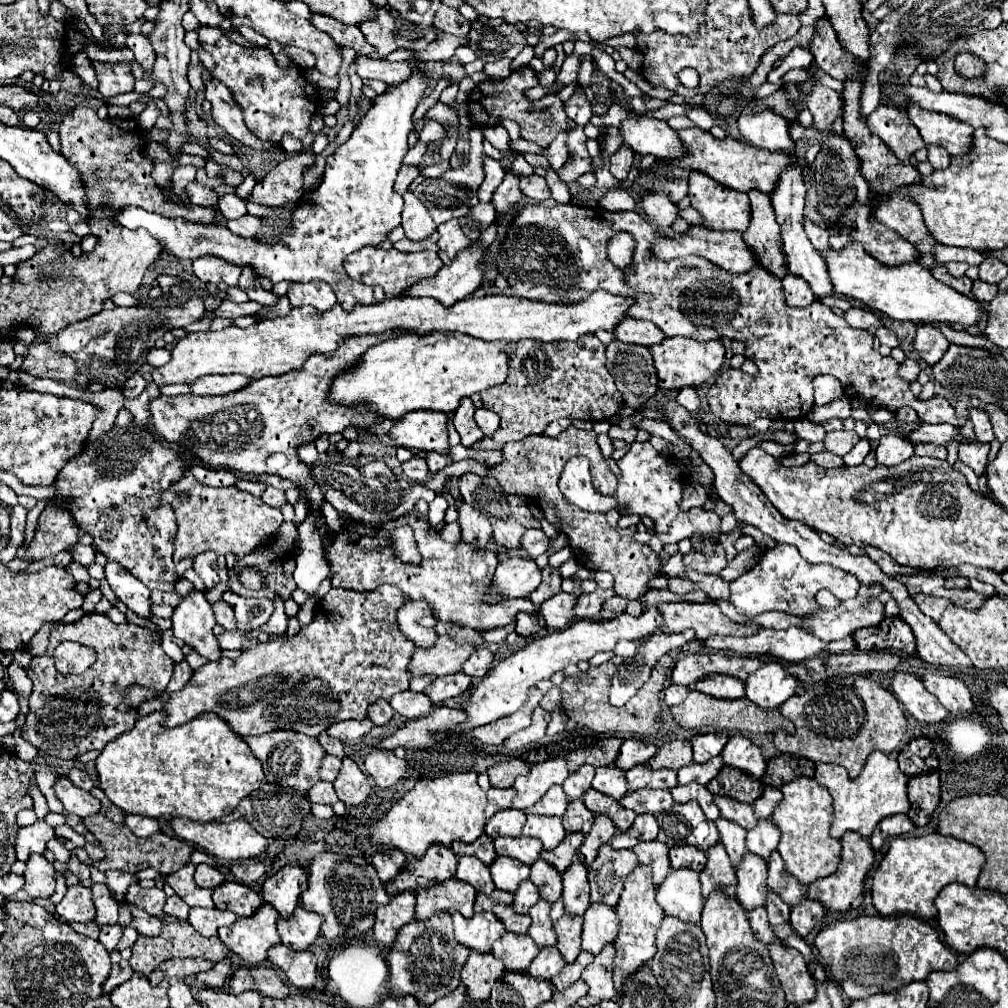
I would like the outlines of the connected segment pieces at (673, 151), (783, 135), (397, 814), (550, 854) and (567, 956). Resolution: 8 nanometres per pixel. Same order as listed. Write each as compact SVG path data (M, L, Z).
M633 116L621 122L621 134L637 154L651 154L657 160L681 160L687 154L677 130L665 120Z
M751 110L743 112L737 118L737 126L745 142L765 150L793 150L795 142L789 136L787 120L777 116L771 110L753 114Z
M453 772L443 778L419 780L403 800L399 800L369 832L373 846L397 848L407 856L423 858L431 844L449 846L455 840L471 844L485 826L485 792L477 784L475 772Z
M581 832L567 834L565 840L563 840L557 848L553 848L553 850L543 850L543 852L541 852L541 858L543 858L545 862L549 862L557 872L563 874L563 872L569 868L569 864L573 862L579 846L583 844L583 838L585 838L585 836L583 836Z
M563 914L553 924L553 930L557 934L557 950L561 952L567 964L575 962L575 958L581 952L581 924L583 924L581 916L569 916L569 914Z

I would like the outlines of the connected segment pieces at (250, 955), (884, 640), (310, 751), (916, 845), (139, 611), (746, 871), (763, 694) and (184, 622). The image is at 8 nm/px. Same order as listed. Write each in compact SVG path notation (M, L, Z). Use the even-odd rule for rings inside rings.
M261 904L259 912L249 918L237 918L231 928L221 928L221 942L245 962L257 966L267 960L267 950L275 944L281 944L275 922L279 914L271 904Z
M885 618L875 628L861 628L853 634L853 638L857 642L857 648L863 652L891 650L891 652L905 652L909 656L917 654L913 632L899 618Z
M275 730L263 736L251 736L245 742L253 750L255 758L263 764L265 782L283 784L287 788L307 794L307 790L319 780L319 766L325 756L325 750L319 746L317 738L309 738L305 734L297 734L291 730Z
M937 832L927 836L895 838L891 840L889 852L883 856L873 876L873 906L883 916L913 914L917 918L929 920L937 914L933 900L941 892L941 888L951 882L975 886L979 872L983 870L983 864L985 856L977 846L957 838L947 838Z
M107 562L105 578L107 578L109 586L113 588L113 592L117 594L117 598L131 612L135 612L143 620L151 618L149 590L143 588L143 584L139 584L139 580L135 580L135 576L131 576L131 572L125 572L125 568L121 568L115 562Z
M747 854L737 866L737 902L747 910L765 906L765 896L769 892L767 884L767 862L761 856Z
M765 662L745 682L747 700L759 708L777 708L795 694L797 680L779 662Z
M193 590L189 596L185 596L183 602L175 608L171 620L175 638L183 640L187 646L199 652L199 656L211 662L217 662L221 658L221 648L213 634L213 608L205 600L203 592Z

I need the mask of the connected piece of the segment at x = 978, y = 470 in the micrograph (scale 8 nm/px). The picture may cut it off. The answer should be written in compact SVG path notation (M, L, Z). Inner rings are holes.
M969 442L969 444L961 444L961 446L959 446L959 458L961 458L967 466L971 466L977 476L983 476L983 474L985 474L987 454L989 454L989 444Z

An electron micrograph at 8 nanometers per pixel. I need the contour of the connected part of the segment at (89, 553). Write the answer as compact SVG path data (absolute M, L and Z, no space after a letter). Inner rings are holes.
M81 542L77 544L71 544L71 548L67 548L67 552L73 556L75 562L79 562L81 566L89 566L93 564L93 558L95 558L95 548L93 546L85 546Z

